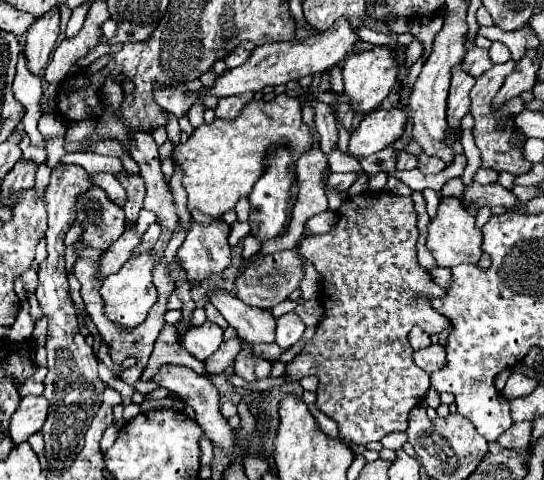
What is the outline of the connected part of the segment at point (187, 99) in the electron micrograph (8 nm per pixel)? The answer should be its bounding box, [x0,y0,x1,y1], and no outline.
[154,79,202,117]

